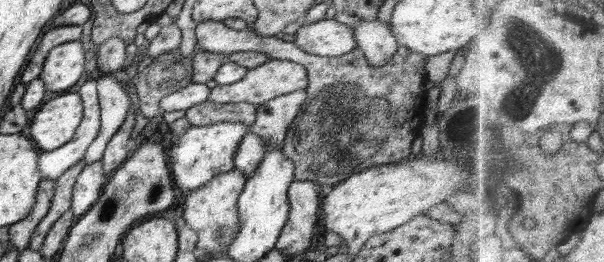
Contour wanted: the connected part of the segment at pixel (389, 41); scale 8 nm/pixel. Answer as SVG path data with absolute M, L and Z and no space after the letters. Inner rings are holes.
M380 18L360 22L357 26L353 26L352 28L358 49L363 51L363 54L371 66L384 65L399 48L398 42L389 24L382 21Z

